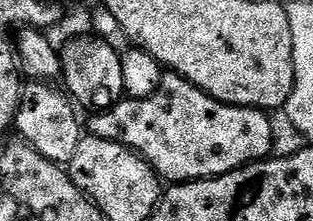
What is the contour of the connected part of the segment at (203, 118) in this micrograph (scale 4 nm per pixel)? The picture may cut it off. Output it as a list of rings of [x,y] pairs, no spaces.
[[[187,89],[183,103],[187,106],[187,116],[183,119],[183,128],[171,123],[159,107],[146,111],[142,102],[130,97],[119,101],[115,106],[97,117],[89,127],[90,134],[98,139],[117,141],[126,147],[132,147],[138,155],[146,159],[154,169],[156,176],[168,184],[192,183],[194,179],[215,179],[230,171],[246,167],[248,163],[262,161],[272,154],[271,118],[262,109],[248,109],[230,105],[199,103],[198,90]]]

